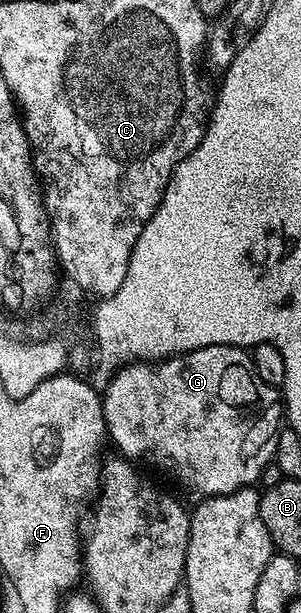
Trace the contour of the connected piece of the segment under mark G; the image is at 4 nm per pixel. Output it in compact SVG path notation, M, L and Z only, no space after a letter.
M212 345L201 347L195 351L187 351L184 355L176 355L169 359L155 362L151 365L146 361L130 361L119 366L113 372L110 379L110 388L101 392L102 408L104 409L104 421L109 442L118 446L117 454L130 461L138 461L141 455L150 455L150 459L158 467L171 471L180 482L194 491L199 491L199 496L227 495L237 491L239 487L249 487L258 483L260 473L272 462L278 433L284 423L284 399L279 388L265 384L260 379L254 368L254 360L249 350L241 347L226 347L224 345Z

